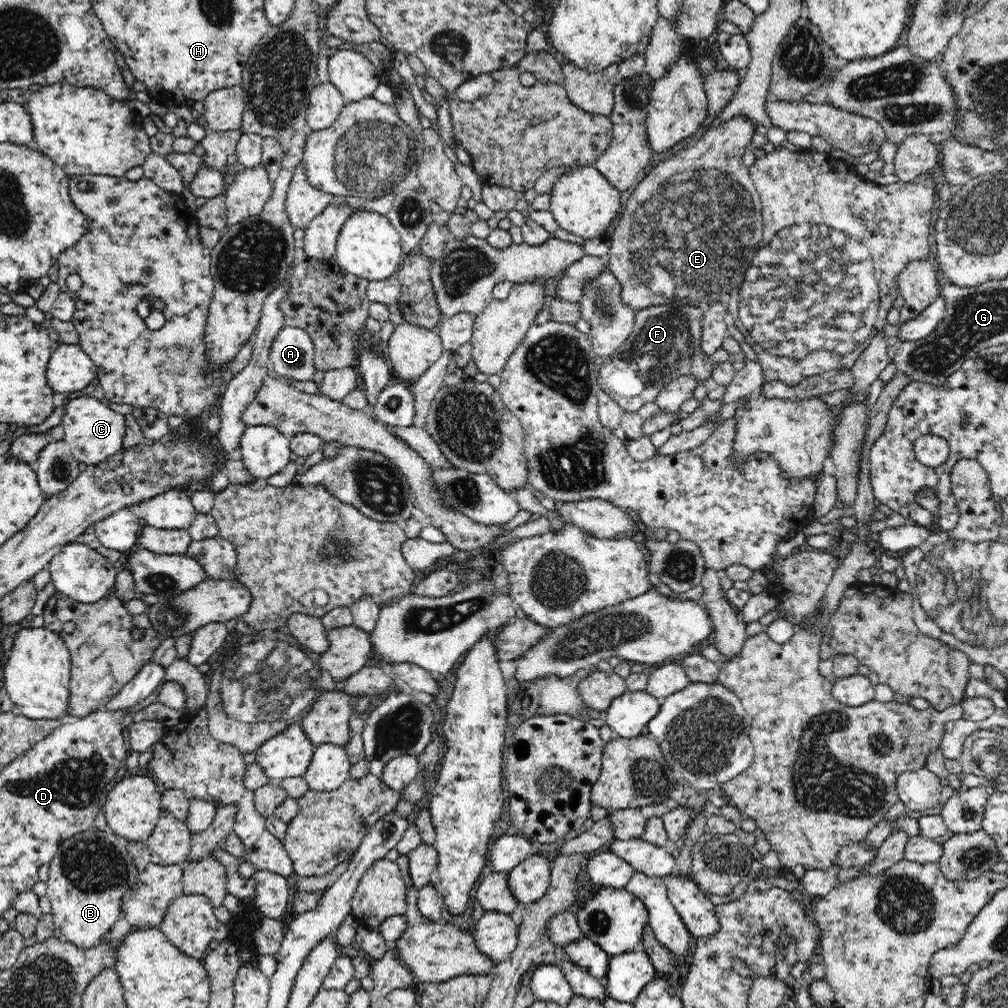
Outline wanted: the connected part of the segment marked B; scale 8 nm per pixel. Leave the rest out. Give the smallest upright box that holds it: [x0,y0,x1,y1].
[46,830,139,949]

